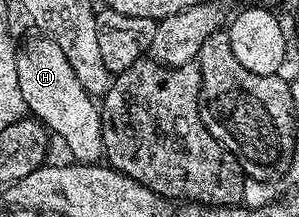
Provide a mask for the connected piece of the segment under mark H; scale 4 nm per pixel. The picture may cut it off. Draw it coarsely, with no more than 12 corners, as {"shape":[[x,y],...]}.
{"shape":[[61,46],[16,49],[27,109],[74,161],[104,153],[102,111]]}

